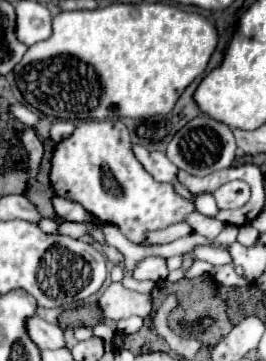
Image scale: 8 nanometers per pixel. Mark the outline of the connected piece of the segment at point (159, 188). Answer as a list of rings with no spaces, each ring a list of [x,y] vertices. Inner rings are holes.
[[[79,120],[75,132],[57,144],[51,160],[51,186],[57,196],[79,202],[101,222],[115,224],[139,244],[147,230],[165,228],[195,212],[193,202],[173,192],[171,184],[153,180],[131,152],[131,140],[121,120]]]

